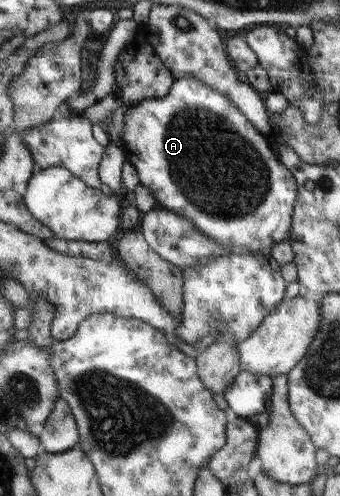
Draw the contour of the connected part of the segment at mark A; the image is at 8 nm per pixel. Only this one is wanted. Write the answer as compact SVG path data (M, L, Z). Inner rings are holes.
M192 76L182 79L175 79L171 91L160 99L148 99L138 104L128 105L128 110L124 116L123 147L132 165L136 168L139 183L149 187L157 197L157 203L161 208L187 217L193 224L204 231L210 239L214 239L218 245L232 249L236 253L262 253L269 254L269 250L277 242L285 238L290 239L291 215L298 195L296 180L292 172L275 156L275 148L270 137L262 135L251 123L236 104L228 99L227 95L216 91L215 88L205 84L202 80Z

